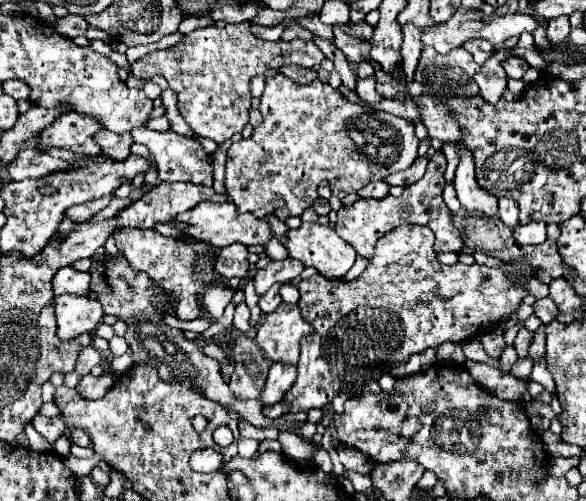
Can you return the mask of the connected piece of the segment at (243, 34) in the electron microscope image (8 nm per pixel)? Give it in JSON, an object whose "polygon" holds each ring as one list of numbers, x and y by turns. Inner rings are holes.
{"polygon":[[216,21,212,25,206,27,198,27,196,31,192,31,190,35,184,35,180,43,176,43,170,49,164,51,154,51,142,59,138,59,132,65,132,73,138,75,140,79,152,79,154,75,162,75,168,83,170,89,176,91,178,95,178,109,184,117,184,121,190,125,190,129,200,135,200,137,208,137,214,139,216,143,224,143,226,139,230,139,232,135,240,133,244,129,244,125,248,123,248,111,250,111,250,79,258,73,264,73,266,69,280,69,282,65,290,65,292,57,300,51,300,45,296,45,294,41,286,43,286,41,276,41,276,43,268,43,258,39,252,31,250,31,250,23,226,23,226,21]]}

